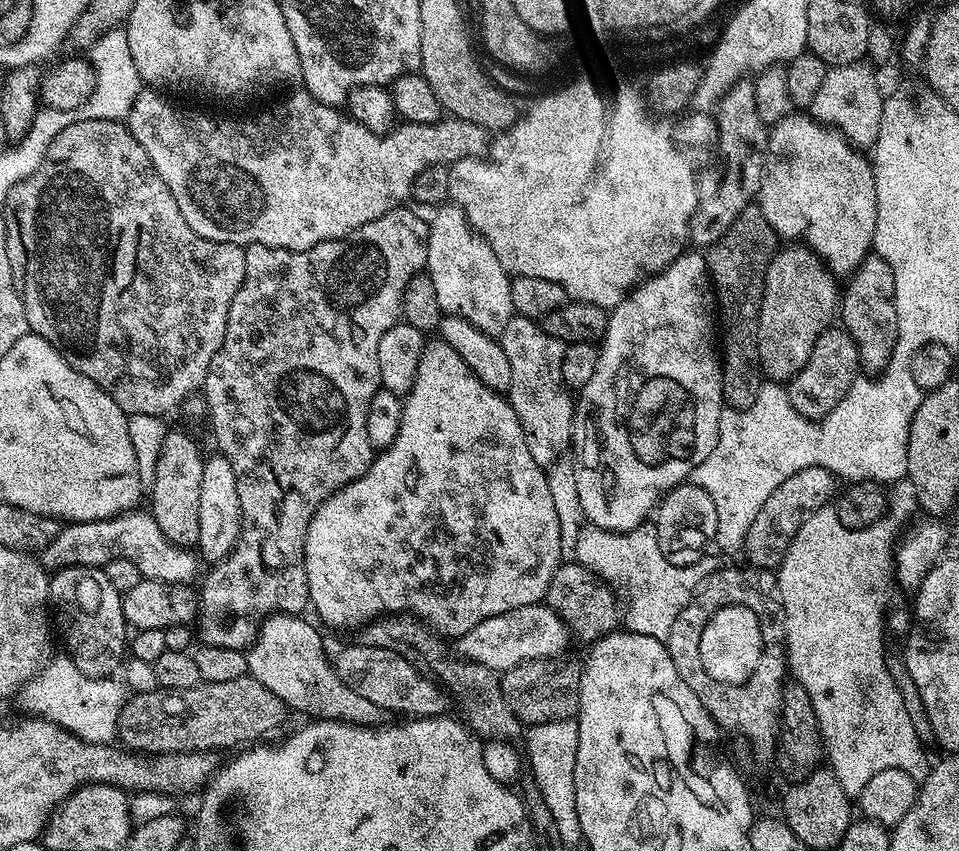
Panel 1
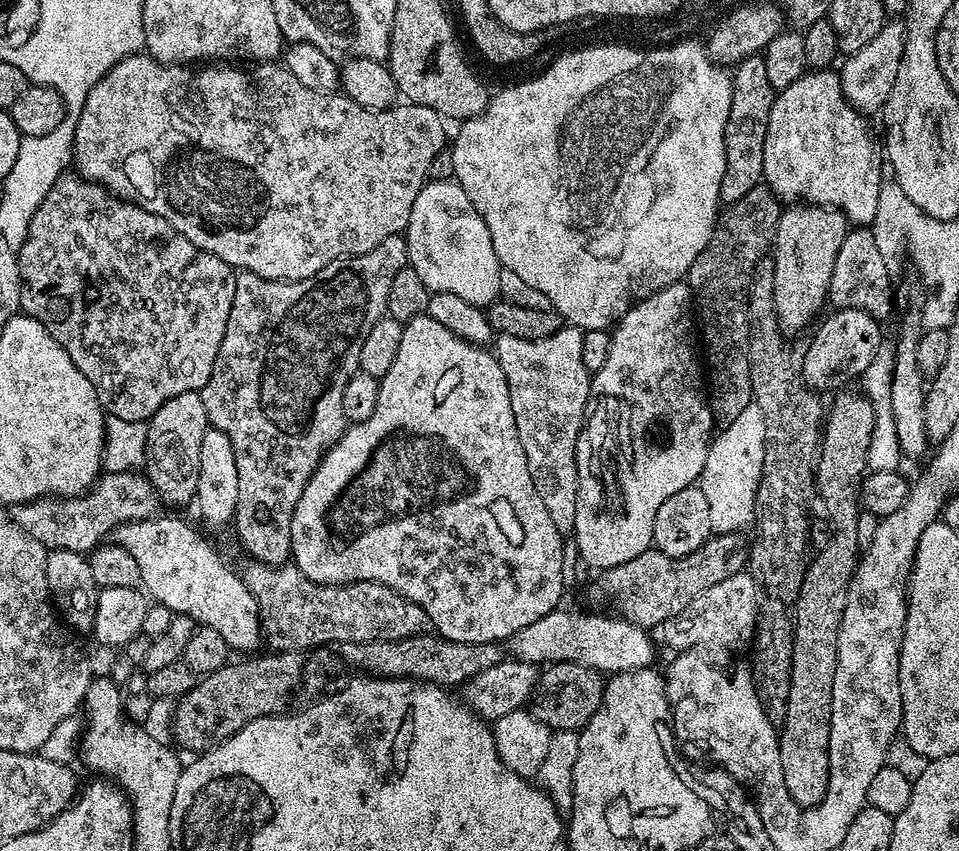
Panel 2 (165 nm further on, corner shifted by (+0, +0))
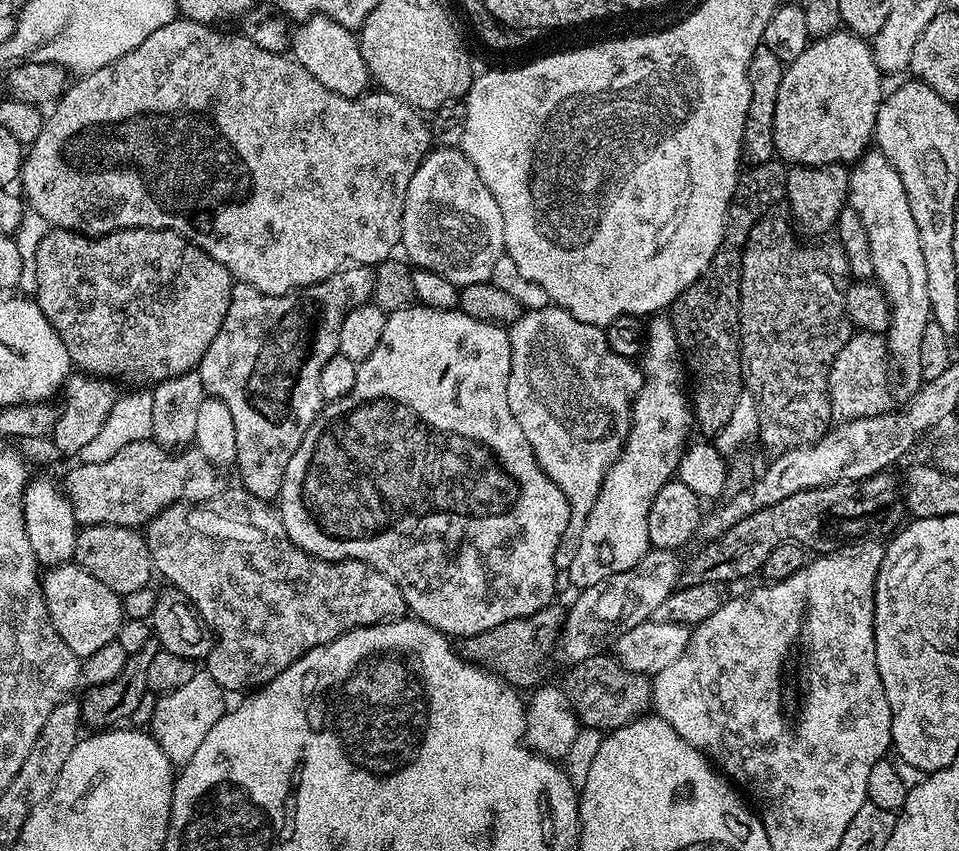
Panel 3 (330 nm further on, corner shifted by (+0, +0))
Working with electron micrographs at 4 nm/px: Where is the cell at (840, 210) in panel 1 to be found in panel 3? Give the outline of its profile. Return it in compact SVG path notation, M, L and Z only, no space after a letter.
M837 30L828 36L813 39L802 51L802 54L785 67L782 74L782 86L778 86L778 103L774 105L774 146L776 147L776 156L788 166L798 164L843 164L851 166L855 164L865 152L869 151L874 140L876 119L878 118L878 110L882 99L880 79L882 79L880 67L874 62L871 43L865 37L855 36L853 32L847 30Z

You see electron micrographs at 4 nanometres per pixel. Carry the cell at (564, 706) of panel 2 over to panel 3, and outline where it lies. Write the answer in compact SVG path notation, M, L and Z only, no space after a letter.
M612 654L591 656L571 665L562 681L572 713L585 728L621 728L645 715L652 708L652 680L641 672L626 670Z

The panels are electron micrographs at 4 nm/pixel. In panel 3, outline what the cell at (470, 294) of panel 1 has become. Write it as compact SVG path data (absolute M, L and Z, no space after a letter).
M437 147L414 170L406 190L400 239L403 255L416 268L434 270L459 289L491 281L494 262L506 254L502 210L459 148Z

